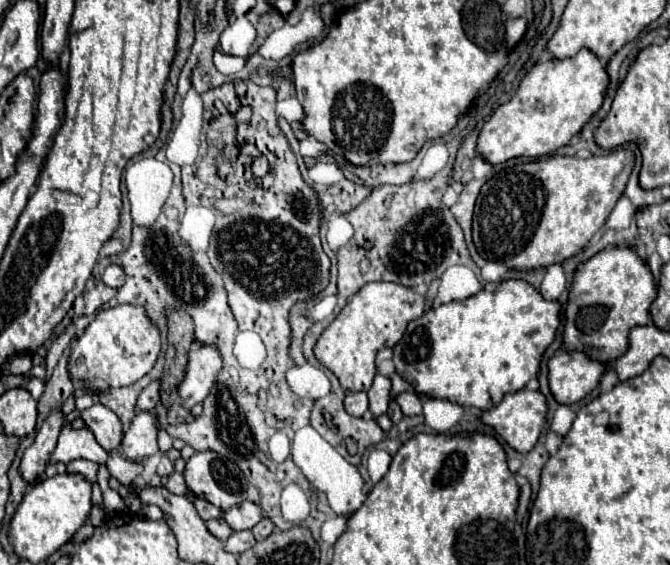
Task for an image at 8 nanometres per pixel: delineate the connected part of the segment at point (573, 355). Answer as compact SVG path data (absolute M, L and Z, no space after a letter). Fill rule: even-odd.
M560 348L548 362L550 390L560 404L574 404L600 384L604 372L604 362L592 362L592 358L578 350Z

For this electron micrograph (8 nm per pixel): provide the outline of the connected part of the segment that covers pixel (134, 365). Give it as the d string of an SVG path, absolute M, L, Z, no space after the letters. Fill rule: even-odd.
M120 304L114 308L100 310L96 314L96 318L90 322L90 326L72 346L68 368L72 380L82 380L86 386L100 388L100 390L108 386L122 388L146 376L154 368L160 350L162 350L160 330L146 314L146 308ZM78 358L84 358L84 362L78 364Z

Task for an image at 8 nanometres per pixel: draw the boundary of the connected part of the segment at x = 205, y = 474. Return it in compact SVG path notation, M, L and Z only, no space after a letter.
M210 450L208 452L196 452L186 462L184 478L186 478L188 488L196 496L212 502L214 506L218 506L224 512L228 512L232 506L238 506L240 502L246 500L246 486L248 486L248 482L246 482L244 474L242 474L242 470L232 460L228 460L226 456L222 456L218 452L210 452Z

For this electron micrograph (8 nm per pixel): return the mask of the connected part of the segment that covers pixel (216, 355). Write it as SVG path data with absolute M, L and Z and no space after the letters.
M196 344L190 352L188 374L184 384L178 388L184 398L184 406L192 408L198 402L204 402L212 390L216 376L222 370L222 356L216 344Z

